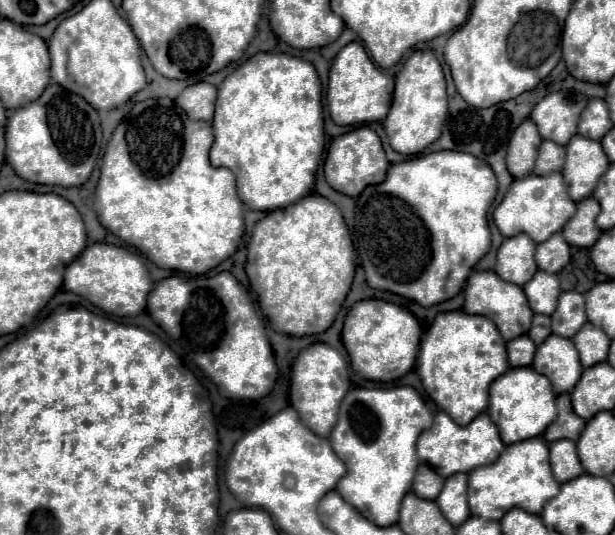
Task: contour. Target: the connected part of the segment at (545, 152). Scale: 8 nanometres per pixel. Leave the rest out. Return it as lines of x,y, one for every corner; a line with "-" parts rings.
543,140
539,146
539,158
535,162
535,174
551,174
563,168
565,148
551,140

